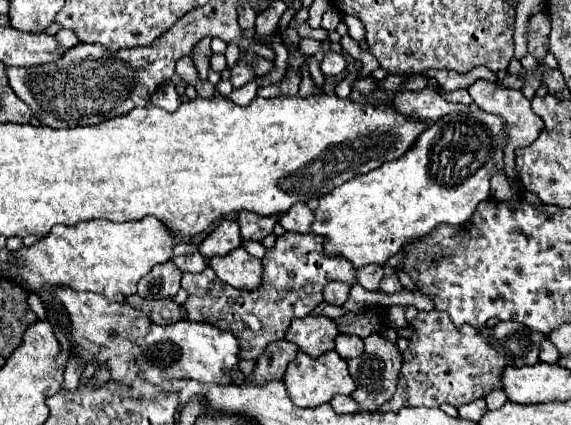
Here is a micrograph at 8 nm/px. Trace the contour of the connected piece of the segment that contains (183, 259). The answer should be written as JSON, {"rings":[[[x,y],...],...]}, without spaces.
{"rings":[[[196,251],[192,255],[180,255],[180,257],[172,257],[172,261],[178,265],[178,269],[182,273],[200,273],[206,269],[206,259]]]}

